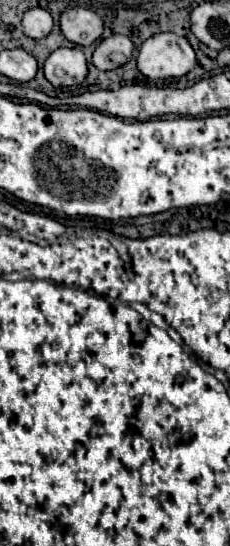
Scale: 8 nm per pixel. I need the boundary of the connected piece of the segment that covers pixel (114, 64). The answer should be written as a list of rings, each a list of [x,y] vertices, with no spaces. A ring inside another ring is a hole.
[[[123,34],[101,40],[93,52],[93,64],[99,70],[113,70],[127,64],[133,56],[133,42]]]

